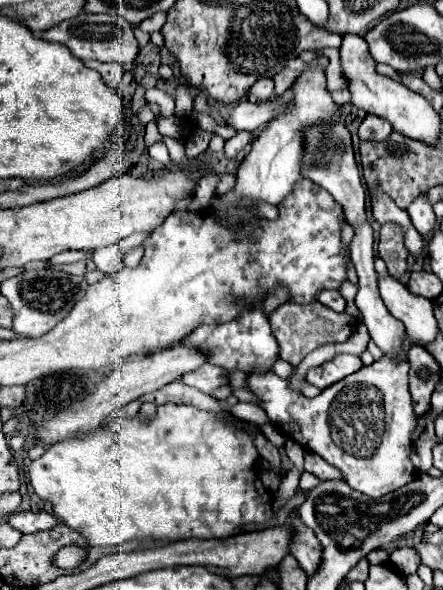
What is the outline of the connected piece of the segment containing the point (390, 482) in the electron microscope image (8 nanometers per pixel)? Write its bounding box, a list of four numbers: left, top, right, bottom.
[248,357,418,499]

